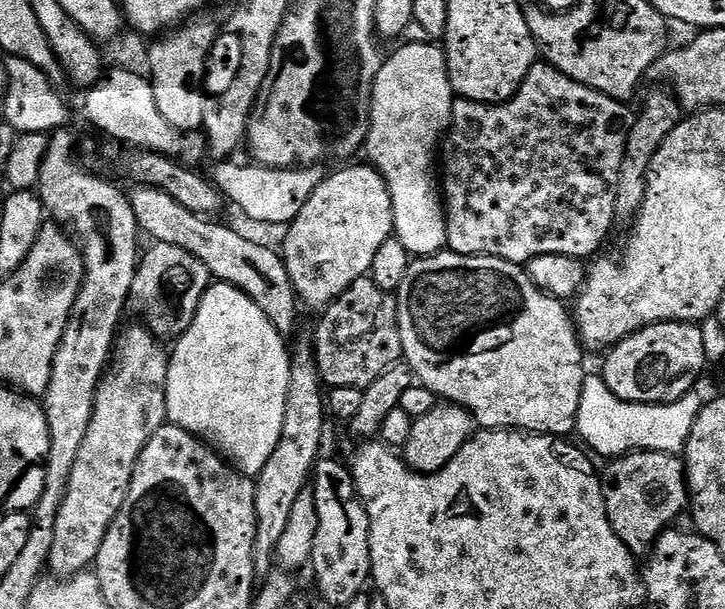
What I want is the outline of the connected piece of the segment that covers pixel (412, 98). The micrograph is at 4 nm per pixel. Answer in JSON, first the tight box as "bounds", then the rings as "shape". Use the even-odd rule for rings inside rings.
{"bounds":[366,43,454,257],"shape":[[[401,43],[401,48],[393,54],[392,57],[385,59],[380,66],[380,72],[376,75],[376,85],[372,91],[372,110],[368,121],[368,139],[366,141],[367,159],[372,167],[378,169],[384,176],[384,180],[388,183],[388,193],[392,199],[392,213],[394,214],[394,236],[402,242],[402,246],[406,246],[406,250],[413,257],[434,256],[437,252],[445,251],[448,243],[448,221],[446,219],[446,209],[442,199],[442,188],[438,183],[438,149],[441,147],[442,141],[445,139],[446,133],[452,123],[452,106],[454,103],[454,93],[452,91],[452,83],[448,77],[448,61],[444,58],[443,47],[437,46],[435,43],[426,44],[410,44]]]}

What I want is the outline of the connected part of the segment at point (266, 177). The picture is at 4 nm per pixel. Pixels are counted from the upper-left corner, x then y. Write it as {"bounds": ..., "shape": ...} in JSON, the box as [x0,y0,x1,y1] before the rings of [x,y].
{"bounds":[210,162,326,226],"shape":[[[220,162],[213,172],[210,172],[210,179],[220,193],[226,198],[229,205],[240,208],[244,216],[249,216],[256,224],[281,224],[287,226],[298,218],[302,206],[314,194],[316,187],[322,183],[326,175],[325,169],[320,166],[297,166],[294,168],[266,168],[263,164],[247,162],[248,164],[228,164],[232,162]]]}

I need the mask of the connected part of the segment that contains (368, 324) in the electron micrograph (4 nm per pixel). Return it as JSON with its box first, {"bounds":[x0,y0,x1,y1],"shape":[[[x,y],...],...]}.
{"bounds":[314,278,404,390],"shape":[[[365,278],[354,282],[339,298],[332,301],[323,309],[320,321],[316,324],[316,340],[314,339],[314,351],[320,379],[328,388],[338,386],[350,386],[361,390],[370,386],[386,370],[390,370],[395,364],[401,363],[404,351],[402,350],[402,334],[398,326],[398,306],[393,293],[382,290],[371,278]]]}

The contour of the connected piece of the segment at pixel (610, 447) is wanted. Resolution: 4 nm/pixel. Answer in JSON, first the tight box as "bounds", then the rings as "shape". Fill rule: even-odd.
{"bounds":[576,374,702,458],"shape":[[[588,374],[585,375],[582,386],[576,432],[593,453],[596,451],[598,455],[604,456],[603,458],[625,456],[627,452],[680,454],[690,438],[694,418],[698,418],[702,407],[702,399],[700,400],[698,393],[696,390],[687,392],[672,404],[631,404],[609,390],[603,375]]]}

